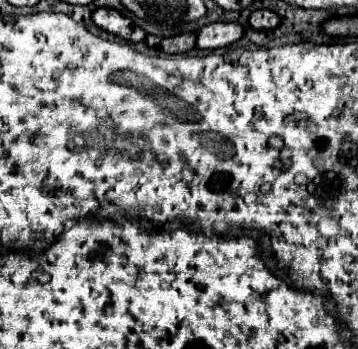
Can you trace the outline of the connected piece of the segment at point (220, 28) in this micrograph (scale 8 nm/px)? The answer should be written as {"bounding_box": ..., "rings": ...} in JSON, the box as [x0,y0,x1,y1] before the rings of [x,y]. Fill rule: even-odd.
{"bounding_box":[196,22,244,50],"rings":[[[212,22],[212,24],[206,24],[198,32],[196,48],[218,50],[218,48],[234,44],[242,36],[244,36],[244,26],[240,26],[238,22]]]}

